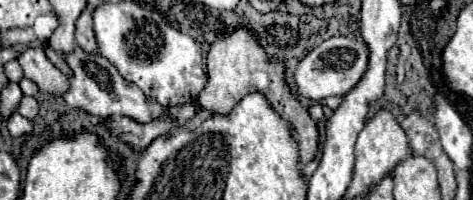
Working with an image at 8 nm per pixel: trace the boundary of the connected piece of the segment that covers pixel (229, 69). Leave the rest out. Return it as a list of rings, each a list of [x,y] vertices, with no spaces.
[[[244,27],[234,29],[230,35],[218,39],[210,53],[208,53],[208,85],[202,89],[198,99],[194,101],[196,107],[202,111],[208,111],[212,115],[228,115],[238,101],[242,101],[248,93],[262,93],[270,107],[290,125],[294,139],[298,141],[298,157],[300,163],[306,165],[314,159],[318,149],[318,129],[316,121],[308,115],[308,109],[304,109],[288,91],[288,85],[284,81],[284,67],[280,61],[266,61],[266,53],[262,53],[262,47],[254,41],[254,35],[246,31]]]

